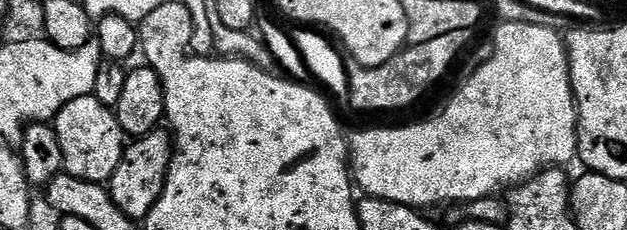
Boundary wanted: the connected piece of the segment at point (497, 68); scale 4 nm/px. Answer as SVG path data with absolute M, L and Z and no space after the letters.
M504 21L498 22L496 24L497 32L493 35L493 52L489 55L489 60L458 89L453 95L453 100L445 107L445 112L442 113L438 119L429 119L426 123L413 123L410 127L373 127L370 131L357 131L354 135L350 134L348 136L349 140L349 161L351 164L351 174L355 180L356 186L361 187L365 190L364 194L370 199L382 199L383 201L391 201L392 203L402 203L405 207L412 207L414 209L426 209L425 207L437 207L440 203L445 203L444 205L464 205L467 203L472 203L475 199L488 199L490 197L496 196L498 194L497 190L500 187L505 187L504 189L512 188L518 183L524 183L525 180L533 178L534 175L540 175L542 171L550 167L564 168L565 163L574 162L577 159L577 103L573 100L573 86L569 80L569 55L565 51L565 40L558 32L552 27L540 27L539 25L527 25L526 23L506 23Z

